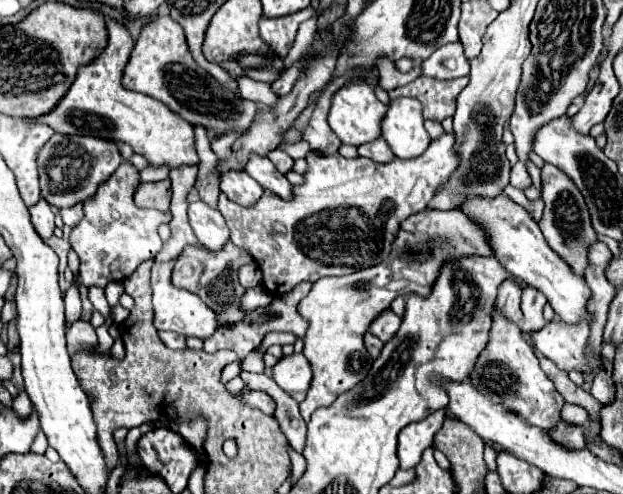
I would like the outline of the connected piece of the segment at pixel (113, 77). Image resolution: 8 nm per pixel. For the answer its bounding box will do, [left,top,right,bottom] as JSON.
[28,18,198,168]

